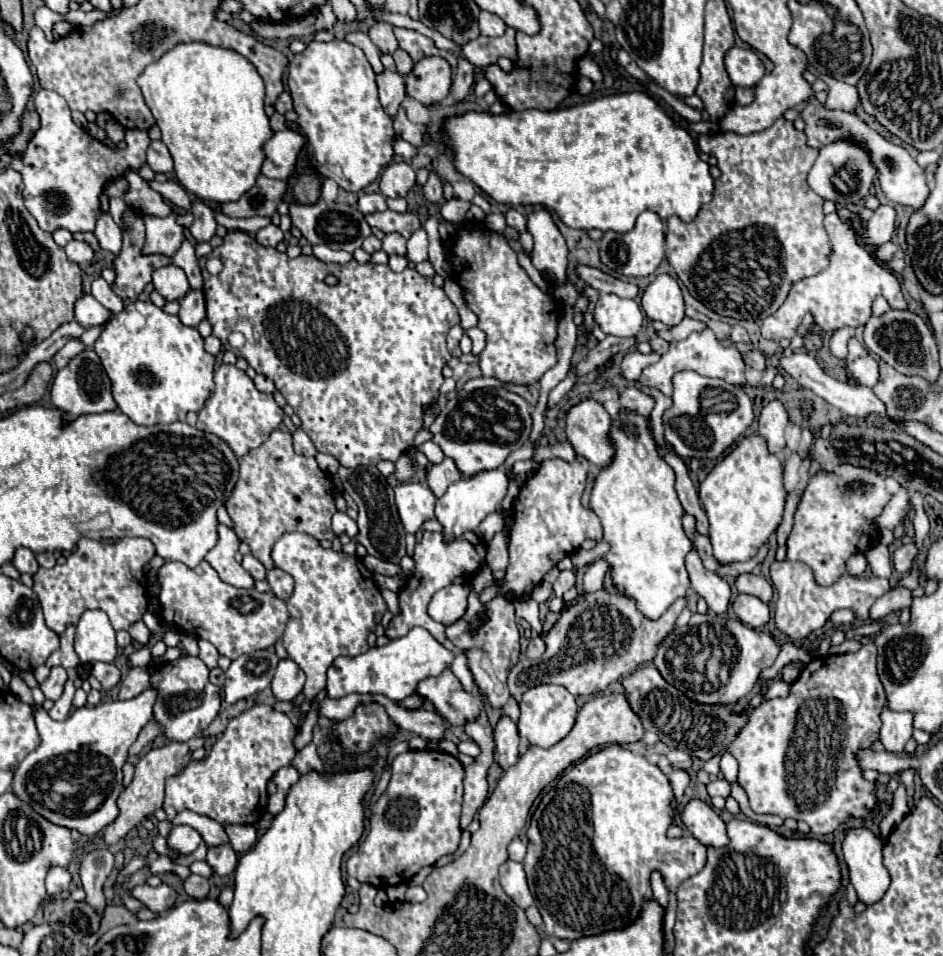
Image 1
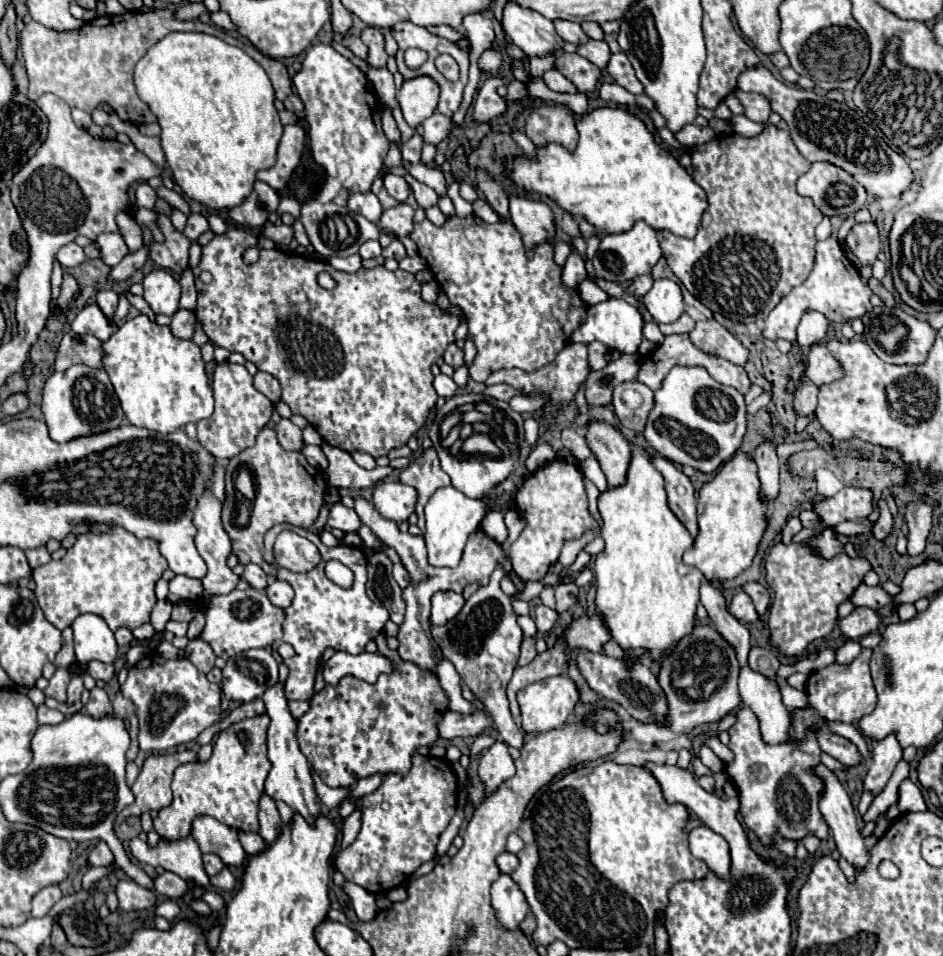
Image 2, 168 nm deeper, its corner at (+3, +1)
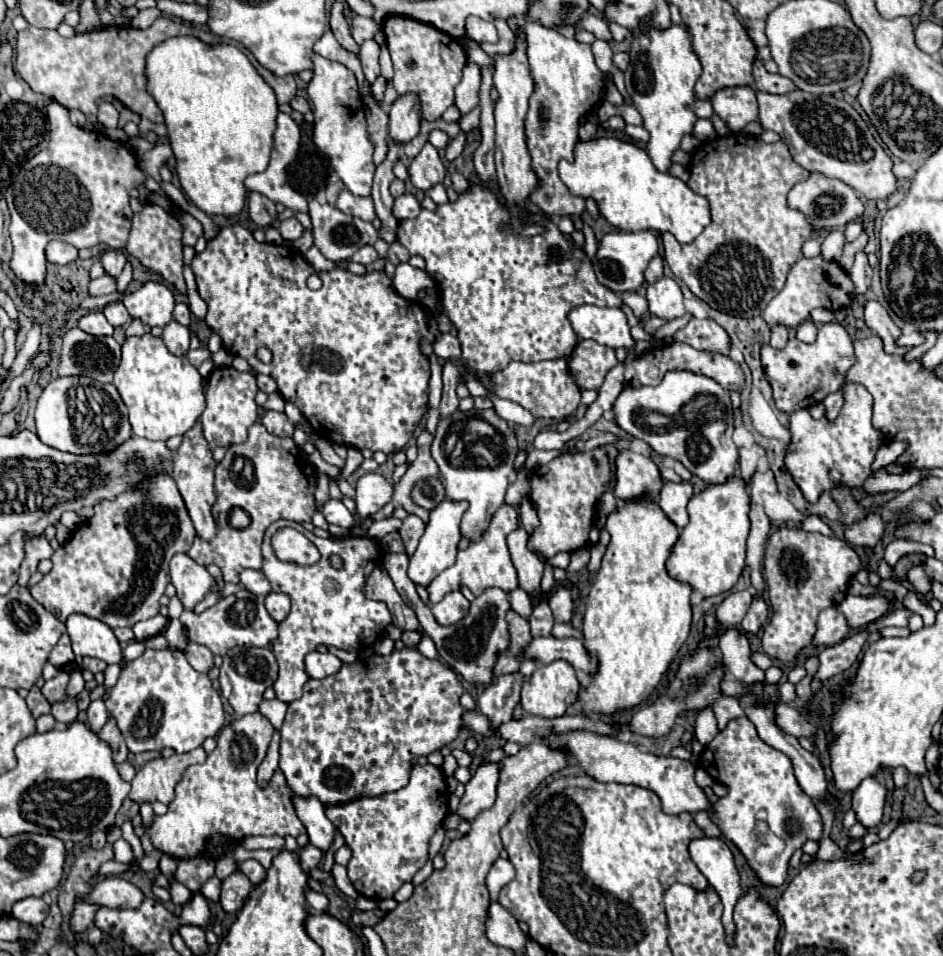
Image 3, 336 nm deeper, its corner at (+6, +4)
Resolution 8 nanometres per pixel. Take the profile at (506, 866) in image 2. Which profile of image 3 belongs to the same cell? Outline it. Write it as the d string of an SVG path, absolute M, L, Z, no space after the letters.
M497 859L497 861L491 865L489 875L487 875L487 879L485 879L491 901L497 901L499 891L501 891L513 877L515 877L515 867L511 865L509 859Z

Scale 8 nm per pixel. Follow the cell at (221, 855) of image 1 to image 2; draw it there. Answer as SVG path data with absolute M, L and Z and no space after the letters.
M204 854L204 856L202 856L202 860L204 860L204 870L206 870L206 874L208 874L208 876L218 874L220 870L224 870L224 868L226 868L226 864L224 864L216 854Z

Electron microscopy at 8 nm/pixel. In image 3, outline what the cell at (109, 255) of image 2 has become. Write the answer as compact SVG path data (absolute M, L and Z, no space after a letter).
M105 251L103 255L101 255L101 263L103 263L103 269L105 269L105 273L107 275L111 275L111 277L119 277L121 275L121 271L123 271L123 267L125 267L125 255L121 253L121 251Z

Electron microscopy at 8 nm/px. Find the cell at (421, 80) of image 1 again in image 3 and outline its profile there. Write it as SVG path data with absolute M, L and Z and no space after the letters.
M413 95L399 97L389 111L389 137L397 145L409 143L415 135L419 135L421 115L417 115L417 103L413 103Z

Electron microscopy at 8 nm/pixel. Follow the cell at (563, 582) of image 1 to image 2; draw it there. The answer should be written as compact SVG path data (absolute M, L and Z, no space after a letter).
M562 582L556 588L556 612L566 612L570 606L576 604L578 588L574 582Z

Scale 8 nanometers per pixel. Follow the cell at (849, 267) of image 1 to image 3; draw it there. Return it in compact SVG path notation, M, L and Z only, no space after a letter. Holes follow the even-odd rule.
M821 257L815 259L799 259L793 263L787 275L787 283L783 291L779 291L767 309L763 311L763 319L769 325L783 323L787 327L797 327L805 319L809 319L809 311L815 307L825 307L825 309L839 309L845 305L853 303L853 283L849 283L849 275L837 265L837 263L827 263ZM843 277L843 283L837 283Z

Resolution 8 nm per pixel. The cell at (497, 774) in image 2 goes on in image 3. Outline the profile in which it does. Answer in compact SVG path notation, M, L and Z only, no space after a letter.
M483 763L477 773L465 785L465 793L459 801L457 815L463 821L473 821L483 809L489 809L495 803L495 787L499 779L499 763Z

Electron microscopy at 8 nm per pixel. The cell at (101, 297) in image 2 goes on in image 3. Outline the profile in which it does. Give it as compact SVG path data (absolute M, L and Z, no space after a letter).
M115 301L115 303L107 305L107 307L103 309L103 315L107 317L107 321L109 321L113 327L121 327L121 325L125 325L125 323L129 321L129 313L127 313L127 309L125 309L125 305L123 305L121 301Z

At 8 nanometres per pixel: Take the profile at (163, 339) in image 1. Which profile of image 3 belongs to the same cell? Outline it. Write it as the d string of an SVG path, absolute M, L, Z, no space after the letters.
M149 333L143 337L125 339L121 365L115 371L113 385L129 409L129 423L133 433L143 439L165 441L173 435L183 435L189 431L189 427L193 427L205 409L203 379L199 371L185 355L171 355L161 339Z

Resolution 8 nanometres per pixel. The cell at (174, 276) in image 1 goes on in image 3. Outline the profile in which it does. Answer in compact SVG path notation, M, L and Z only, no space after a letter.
M149 281L135 293L125 295L121 301L127 307L129 315L133 319L139 319L143 325L165 327L173 319L171 313L175 307L175 299L163 283Z

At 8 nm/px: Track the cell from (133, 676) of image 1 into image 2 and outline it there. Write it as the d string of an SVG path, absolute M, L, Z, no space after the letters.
M120 690L116 692L112 704L114 704L114 714L120 716L120 718L124 718L124 722L126 722L126 726L128 726L132 744L130 744L130 750L128 750L126 758L128 758L128 760L134 760L136 754L138 754L138 750L140 750L140 748L138 748L138 718L136 718L136 706L134 706L134 702L132 702L130 698L122 696Z

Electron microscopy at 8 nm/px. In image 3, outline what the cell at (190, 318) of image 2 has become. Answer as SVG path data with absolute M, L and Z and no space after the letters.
M171 321L163 327L161 339L173 355L185 355L189 349L189 327L183 327L177 321Z

